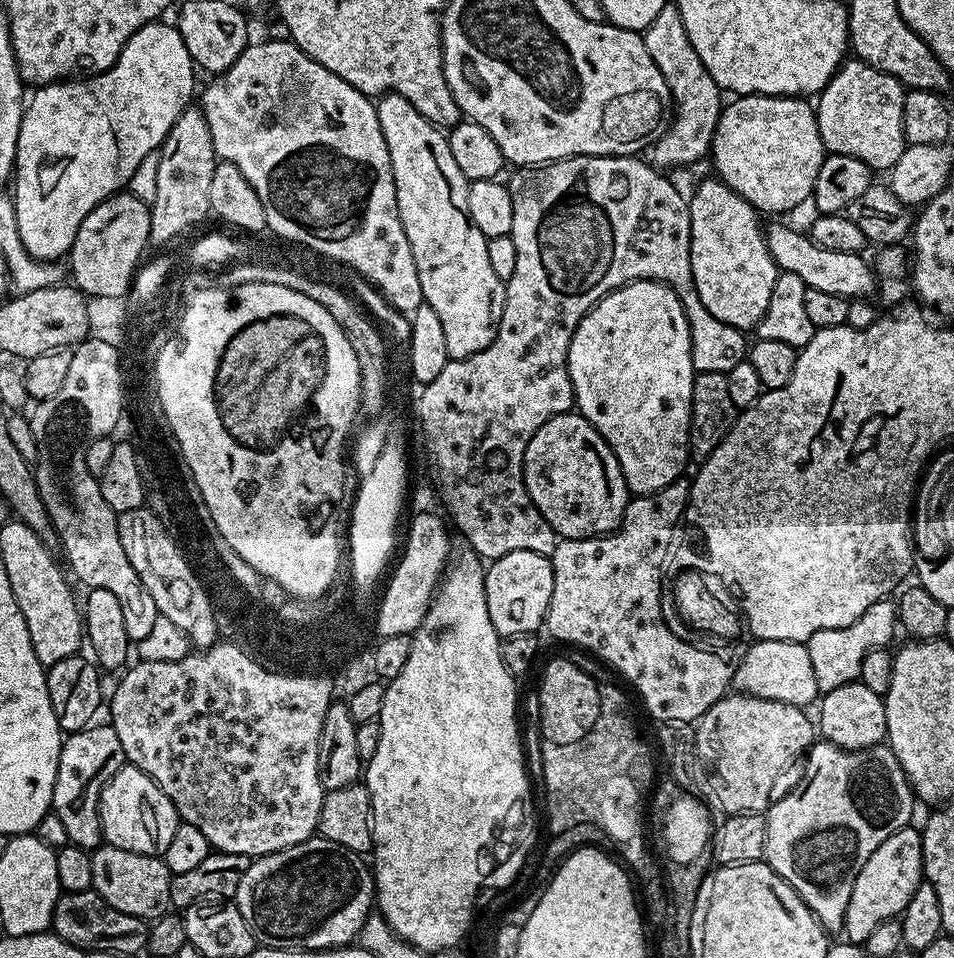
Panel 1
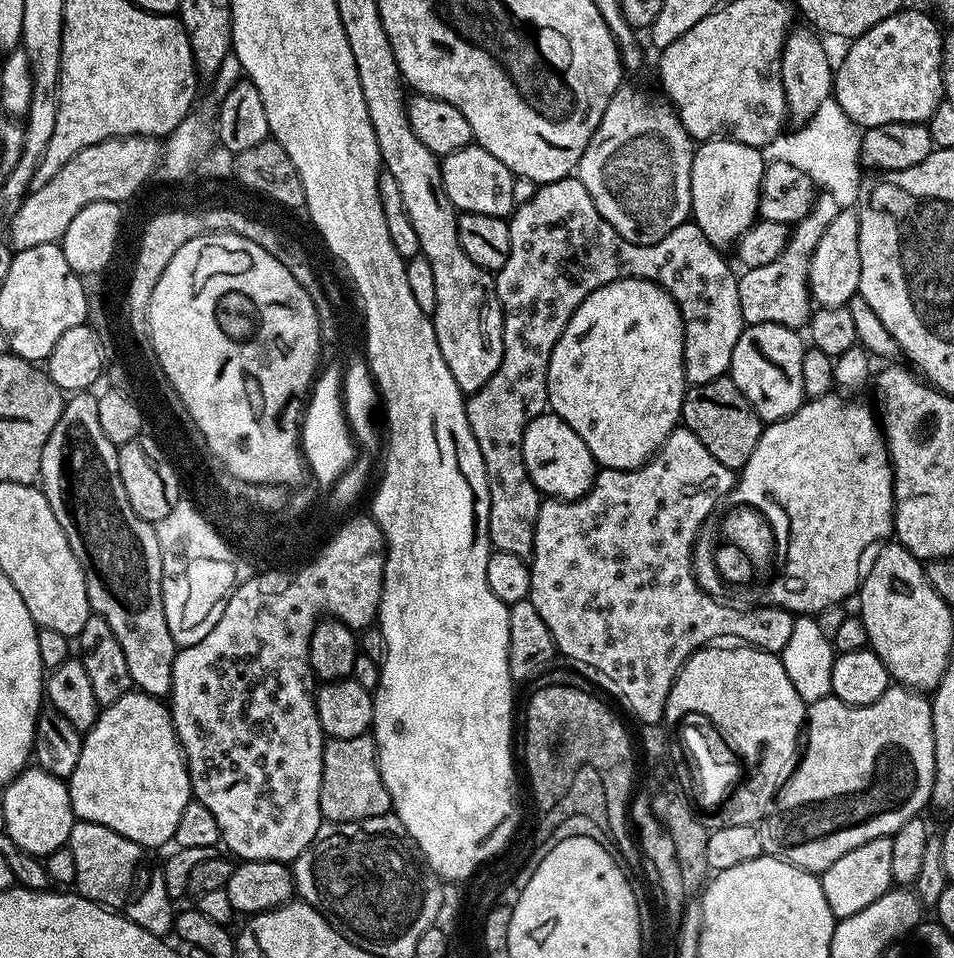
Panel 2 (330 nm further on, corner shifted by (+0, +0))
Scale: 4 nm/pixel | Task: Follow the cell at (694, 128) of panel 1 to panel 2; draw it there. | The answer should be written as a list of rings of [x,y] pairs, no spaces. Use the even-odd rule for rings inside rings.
[[[621,86],[610,98],[610,106],[582,154],[578,179],[590,190],[598,214],[622,238],[653,244],[689,219],[693,151],[694,141],[671,104],[655,104],[646,93]]]

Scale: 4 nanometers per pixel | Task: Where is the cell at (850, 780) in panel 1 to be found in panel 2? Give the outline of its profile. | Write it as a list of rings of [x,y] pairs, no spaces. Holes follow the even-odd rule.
[[[890,686],[882,694],[882,698],[878,698],[869,704],[847,704],[839,700],[838,697],[829,694],[826,698],[807,705],[806,743],[803,745],[802,755],[799,757],[798,763],[791,769],[787,779],[783,781],[782,792],[783,794],[785,792],[784,804],[777,803],[774,810],[769,811],[768,815],[759,825],[762,846],[764,847],[763,855],[777,856],[780,860],[790,862],[799,868],[805,868],[807,872],[819,874],[826,871],[834,862],[838,862],[838,858],[842,858],[842,854],[854,850],[854,846],[862,846],[862,842],[870,842],[874,838],[891,837],[902,826],[906,826],[906,822],[917,819],[923,813],[920,811],[924,807],[929,807],[932,799],[934,778],[936,777],[935,757],[932,705],[927,695],[921,694],[911,688]]]

